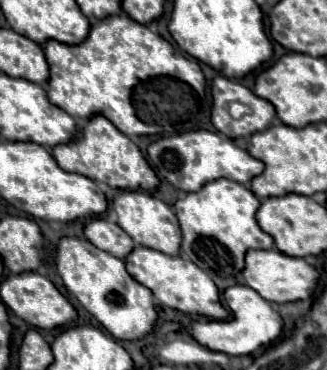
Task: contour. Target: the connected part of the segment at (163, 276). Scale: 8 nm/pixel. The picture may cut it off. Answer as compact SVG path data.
M136 247L128 253L124 263L126 263L126 271L138 283L148 287L162 305L168 305L176 311L190 313L190 315L204 315L210 319L226 319L228 311L220 305L218 287L214 285L214 281L210 279L208 273L204 273L200 267L196 267L188 259L184 259L180 255L172 257L172 255L166 255L166 253L148 249L148 247Z

